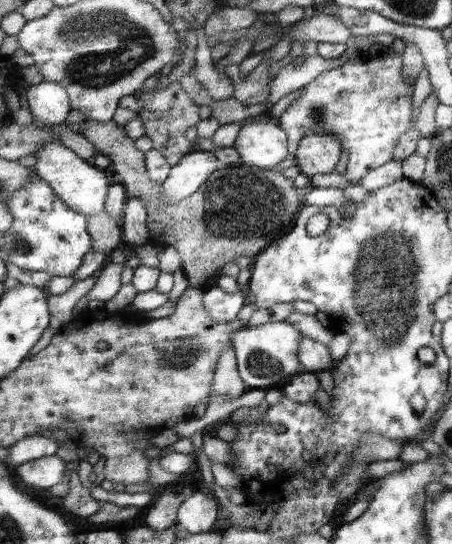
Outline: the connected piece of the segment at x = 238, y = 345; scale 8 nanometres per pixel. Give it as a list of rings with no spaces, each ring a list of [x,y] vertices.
[[[288,320],[247,326],[236,332],[232,343],[237,368],[248,389],[258,388],[267,391],[271,388],[279,389],[295,375],[304,372],[304,366],[297,354],[302,338],[299,329]]]

